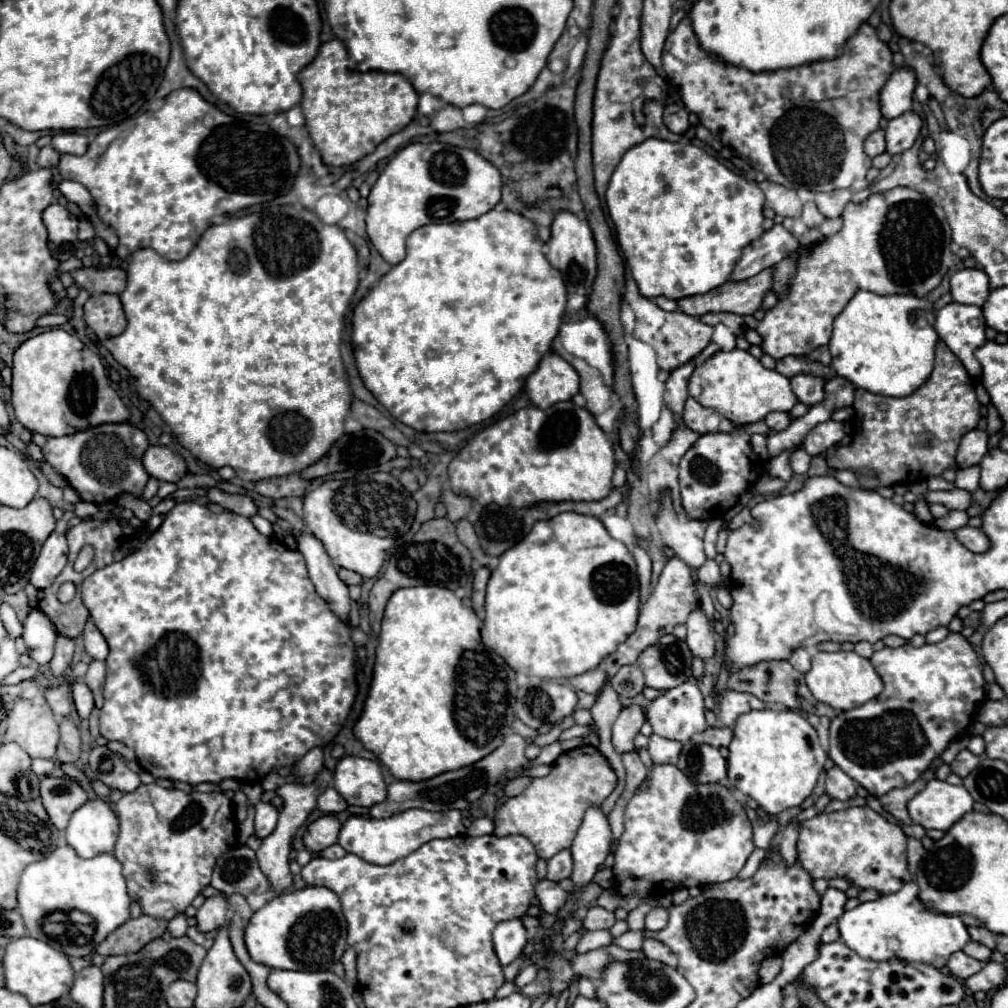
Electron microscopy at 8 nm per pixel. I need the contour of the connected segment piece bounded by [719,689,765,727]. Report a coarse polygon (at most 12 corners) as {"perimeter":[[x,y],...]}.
{"perimeter":[[727,689],[719,719],[733,727],[739,715],[765,709],[755,695]]}

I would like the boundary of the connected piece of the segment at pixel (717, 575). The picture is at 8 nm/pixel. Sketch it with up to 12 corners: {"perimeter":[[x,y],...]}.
{"perimeter":[[707,561],[697,571],[697,579],[705,585],[723,585],[727,579],[721,575],[715,561]]}

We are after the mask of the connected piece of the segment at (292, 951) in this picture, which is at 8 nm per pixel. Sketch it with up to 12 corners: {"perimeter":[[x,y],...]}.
{"perimeter":[[327,887],[281,893],[245,943],[273,969],[329,971],[347,921]]}

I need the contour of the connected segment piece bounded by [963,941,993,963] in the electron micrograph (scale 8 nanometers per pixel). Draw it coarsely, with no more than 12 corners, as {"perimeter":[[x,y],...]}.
{"perimeter":[[969,941],[963,949],[977,961],[989,961],[991,949]]}

